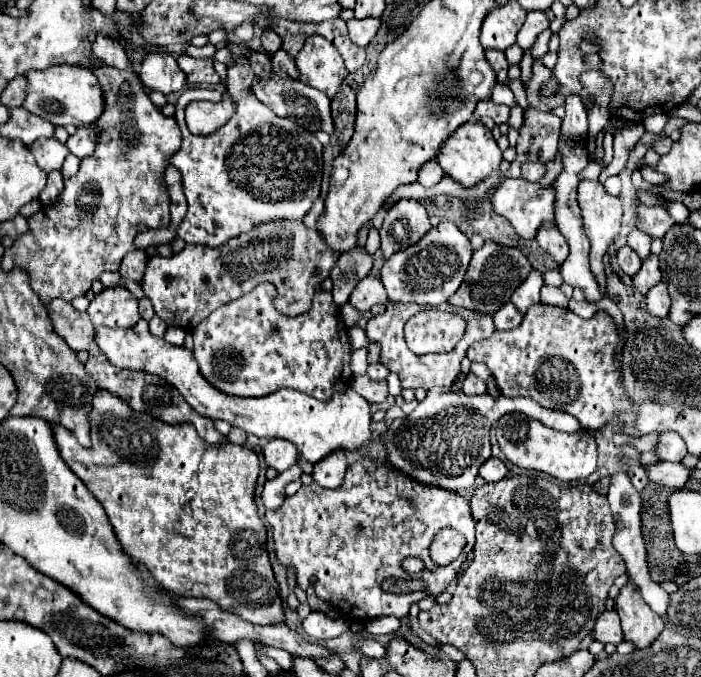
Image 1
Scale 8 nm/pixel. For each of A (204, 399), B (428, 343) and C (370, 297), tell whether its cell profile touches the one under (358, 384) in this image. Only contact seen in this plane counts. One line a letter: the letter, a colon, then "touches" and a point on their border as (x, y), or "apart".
A: touches (362, 396)
B: apart
C: apart

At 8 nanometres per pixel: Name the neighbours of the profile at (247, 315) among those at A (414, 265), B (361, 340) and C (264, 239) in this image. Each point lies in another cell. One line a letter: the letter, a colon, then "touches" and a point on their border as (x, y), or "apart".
A: apart
B: touches (348, 340)
C: touches (272, 302)

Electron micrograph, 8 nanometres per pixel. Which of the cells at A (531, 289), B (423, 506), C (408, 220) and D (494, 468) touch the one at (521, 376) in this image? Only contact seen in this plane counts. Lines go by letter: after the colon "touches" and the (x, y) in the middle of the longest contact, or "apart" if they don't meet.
A: touches (530, 307)
B: apart
C: apart
D: apart

